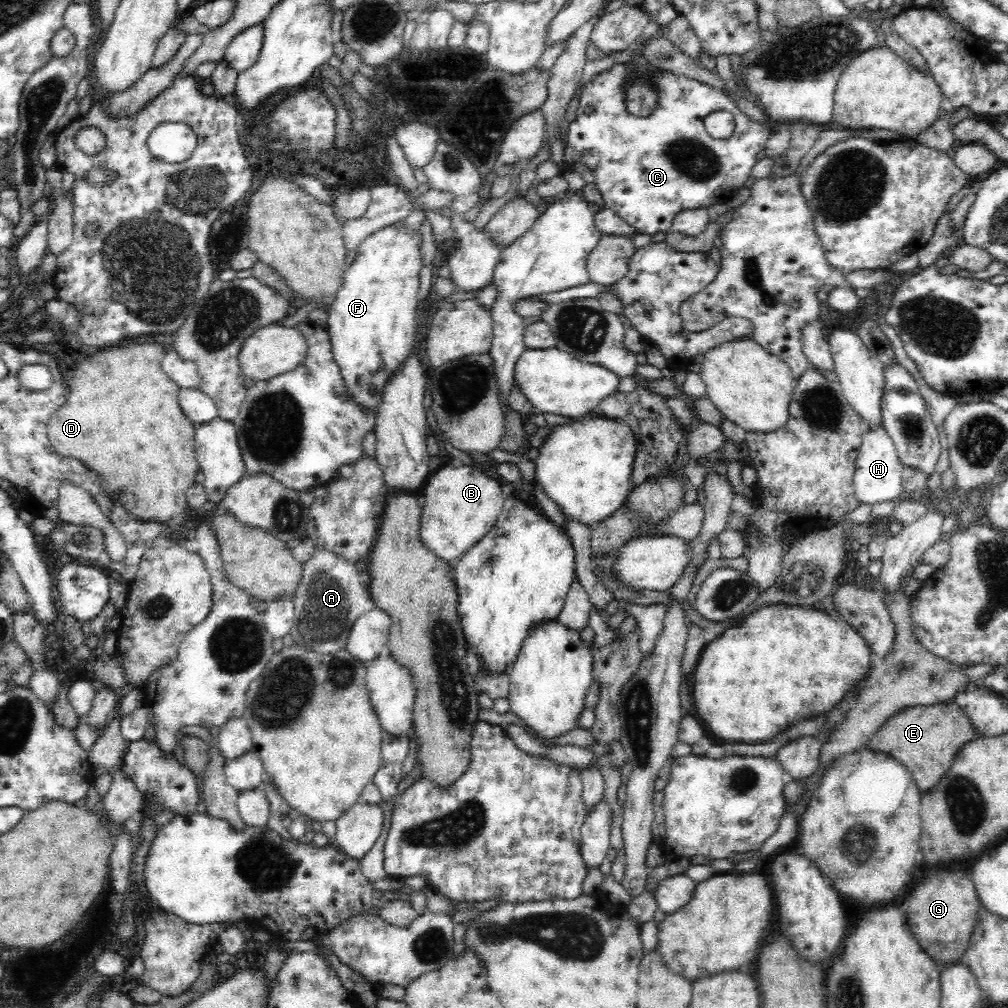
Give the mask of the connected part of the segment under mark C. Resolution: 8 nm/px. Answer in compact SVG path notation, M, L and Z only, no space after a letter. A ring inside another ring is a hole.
M614 64L610 70L598 74L588 82L578 95L580 104L575 112L576 120L570 122L566 134L564 160L572 172L582 175L587 184L594 184L604 199L604 208L614 211L628 225L636 228L640 234L667 233L675 216L692 209L706 209L712 204L726 203L751 177L752 167L758 159L758 152L765 147L770 130L743 114L726 94L720 90L687 78L682 73L650 72L650 76L640 76L640 82L634 74L632 64ZM636 83L648 83L657 92L657 106L648 117L633 116L627 110L627 91ZM726 110L733 115L735 128L730 138L716 140L705 129L704 118L712 112ZM592 150L598 155L598 168L587 172L581 161L582 153Z

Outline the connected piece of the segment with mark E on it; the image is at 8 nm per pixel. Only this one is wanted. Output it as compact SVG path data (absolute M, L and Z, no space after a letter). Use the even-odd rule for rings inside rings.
M953 701L930 706L913 706L891 716L869 740L866 748L882 752L900 760L920 792L934 788L946 770L952 766L958 751L970 740L978 737L968 715Z

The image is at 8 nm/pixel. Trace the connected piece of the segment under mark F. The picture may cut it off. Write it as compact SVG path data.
M403 221L390 224L367 236L357 248L355 260L348 264L343 276L336 300L327 310L327 331L330 335L333 359L340 369L341 382L345 384L346 398L354 402L365 414L377 414L379 404L383 402L384 387L404 368L408 356L412 353L416 340L416 306L418 273L424 267L421 263L419 246L421 234L404 227Z

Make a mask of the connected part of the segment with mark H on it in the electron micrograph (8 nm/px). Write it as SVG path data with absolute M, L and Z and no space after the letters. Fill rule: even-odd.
M881 425L874 431L868 431L863 436L855 462L855 473L853 476L853 494L856 495L859 504L878 504L888 502L903 495L902 475L903 464L896 454L893 440L888 436L885 428Z

